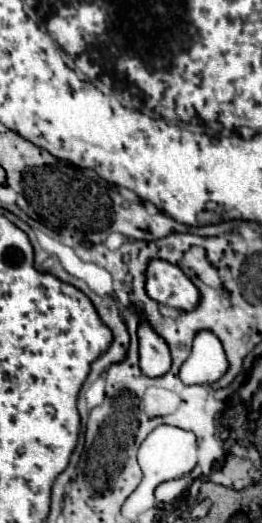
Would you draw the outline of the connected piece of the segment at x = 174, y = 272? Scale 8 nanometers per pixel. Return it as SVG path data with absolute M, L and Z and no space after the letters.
M163 259L149 261L145 269L145 291L157 303L175 309L193 309L199 301L197 287L177 265Z

